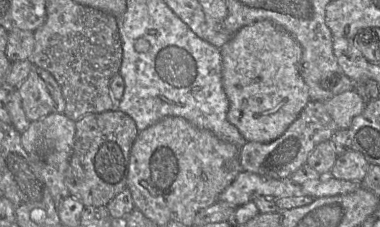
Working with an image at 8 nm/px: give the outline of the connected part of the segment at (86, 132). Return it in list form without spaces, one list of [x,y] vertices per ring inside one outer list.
[[[117,108],[77,120],[72,154],[64,182],[70,196],[85,207],[107,206],[127,187],[132,145],[139,134],[135,121]]]

